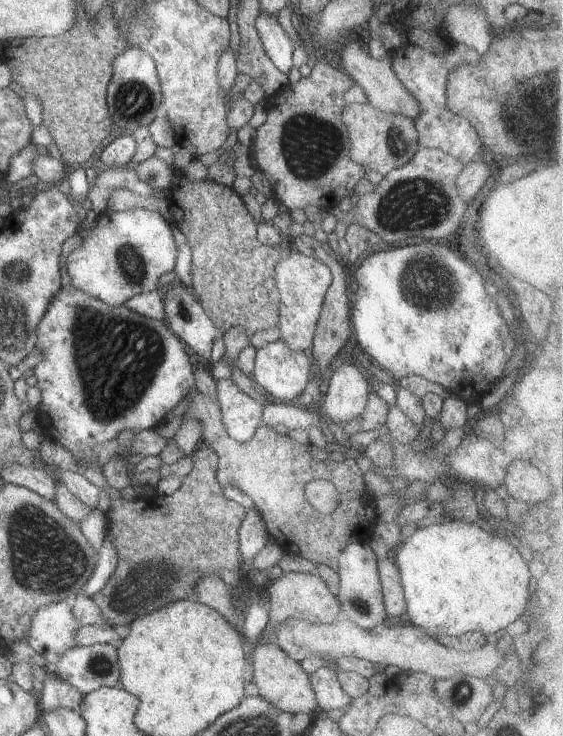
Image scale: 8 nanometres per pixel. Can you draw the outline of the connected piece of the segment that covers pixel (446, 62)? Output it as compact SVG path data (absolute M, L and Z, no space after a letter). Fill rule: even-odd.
M448 40L446 46L448 48L444 49L443 54L438 54L408 42L389 52L391 67L398 80L421 106L420 115L416 115L414 120L420 146L443 150L467 165L479 157L483 143L474 127L466 119L454 115L447 107L447 76L455 66L478 62L481 54L465 44L454 43L452 40Z

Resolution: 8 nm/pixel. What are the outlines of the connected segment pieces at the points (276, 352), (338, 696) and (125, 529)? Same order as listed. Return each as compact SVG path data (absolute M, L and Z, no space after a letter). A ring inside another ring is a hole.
M281 339L258 349L254 360L255 368L251 375L254 385L264 388L277 403L290 402L300 396L311 380L310 356L306 356L302 350L290 350Z
M318 668L309 674L312 689L316 694L319 712L335 711L348 707L351 697L344 692L338 681L338 672L330 668Z
M42 438L37 457L40 459L40 463L54 474L72 470L90 480L98 489L106 490L110 494L110 506L106 510L109 513L108 534L114 540L114 548L118 552L119 562L115 574L106 582L106 587L91 597L92 602L100 608L100 616L102 616L104 624L108 624L112 628L129 626L130 622L134 622L136 618L150 614L166 604L172 604L176 600L189 600L190 592L196 590L198 580L206 571L218 572L223 568L237 574L243 572L242 556L238 552L238 532L247 509L224 497L223 489L219 486L216 476L216 464L219 463L219 459L216 452L209 447L199 445L195 450L192 455L193 470L183 478L180 489L176 490L174 494L155 495L152 498L137 497L135 500L126 500L120 496L118 490L110 488L103 472L92 467L86 468L86 470L78 468L72 454L50 438Z

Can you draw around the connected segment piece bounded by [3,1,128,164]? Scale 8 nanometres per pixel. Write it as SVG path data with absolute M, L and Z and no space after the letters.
M84 1L76 10L74 27L55 37L28 37L22 40L8 41L3 50L3 62L10 68L11 81L18 82L27 94L32 94L42 105L42 127L48 130L53 144L58 146L62 162L68 164L86 164L100 144L112 130L113 121L107 106L107 88L112 79L112 60L126 52L126 36L117 23L112 2L106 2L98 16L92 20Z

